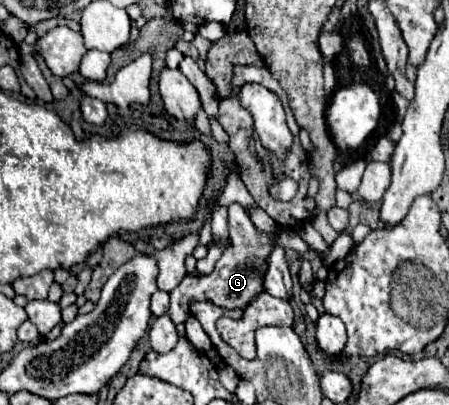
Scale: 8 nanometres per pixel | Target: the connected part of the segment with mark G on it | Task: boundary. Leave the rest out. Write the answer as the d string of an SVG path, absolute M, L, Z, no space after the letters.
M239 203L229 205L229 239L231 245L223 251L221 259L217 261L215 269L207 277L197 277L197 275L187 275L173 291L171 291L171 305L169 305L169 315L173 323L185 323L189 317L189 303L199 301L199 299L211 299L215 305L225 307L225 309L235 309L241 307L245 309L247 303L263 289L263 271L267 269L267 255L271 251L269 239L265 233L259 233L245 209Z

